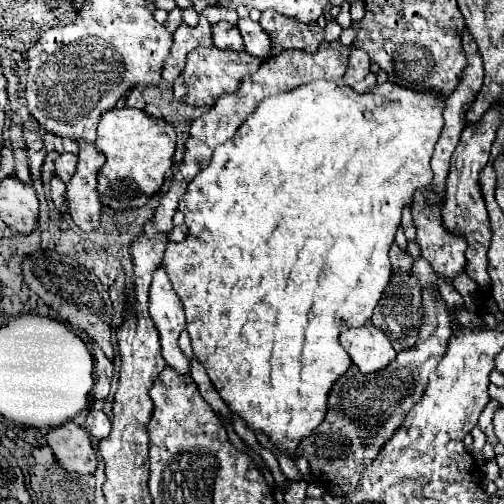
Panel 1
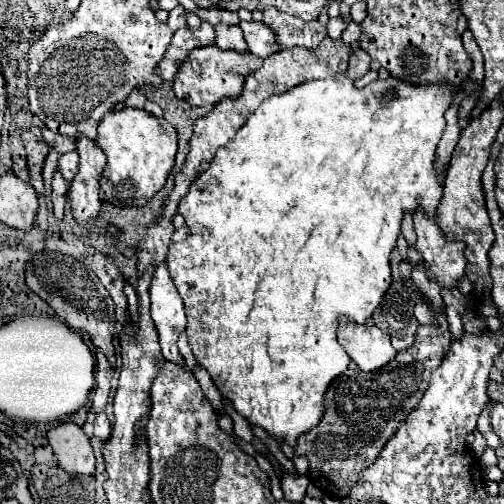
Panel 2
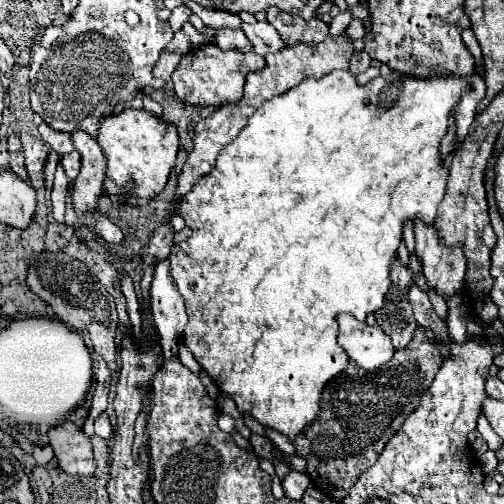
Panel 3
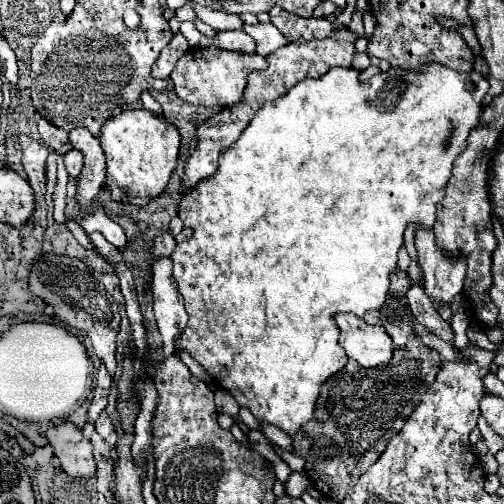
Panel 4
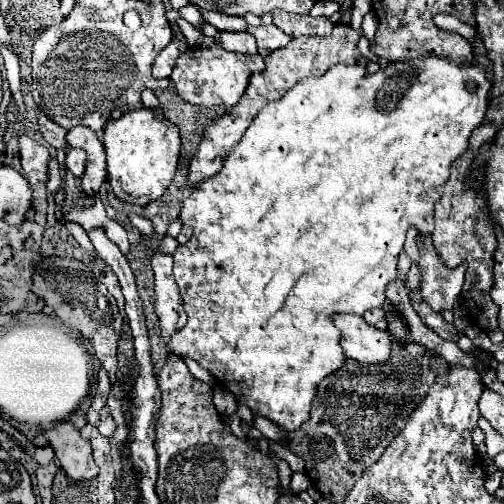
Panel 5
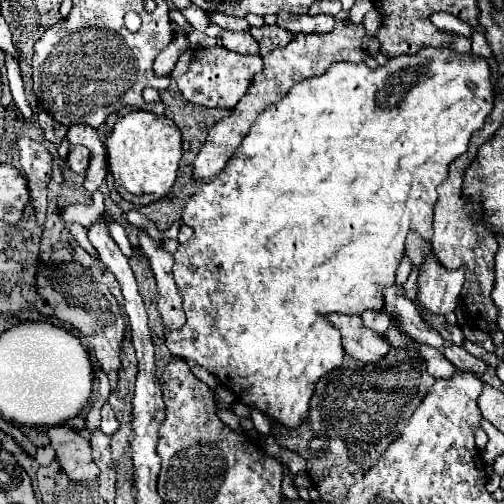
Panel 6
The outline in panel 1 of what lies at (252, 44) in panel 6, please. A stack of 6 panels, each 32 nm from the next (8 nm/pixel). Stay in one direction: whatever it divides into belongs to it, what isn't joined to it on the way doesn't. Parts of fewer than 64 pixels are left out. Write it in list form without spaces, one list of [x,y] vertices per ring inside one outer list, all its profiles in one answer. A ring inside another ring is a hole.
[[[218,22],[212,26],[214,46],[220,50],[244,50],[244,42],[240,40],[240,30],[230,26],[228,22]]]

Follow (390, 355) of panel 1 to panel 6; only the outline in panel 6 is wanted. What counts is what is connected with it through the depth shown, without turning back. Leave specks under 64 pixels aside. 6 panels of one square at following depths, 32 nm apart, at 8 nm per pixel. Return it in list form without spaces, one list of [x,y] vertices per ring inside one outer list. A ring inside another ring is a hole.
[[[328,314],[326,320],[340,330],[342,348],[346,354],[360,362],[376,362],[388,354],[390,344],[386,338],[370,328],[366,328],[360,316],[344,316],[344,314]]]

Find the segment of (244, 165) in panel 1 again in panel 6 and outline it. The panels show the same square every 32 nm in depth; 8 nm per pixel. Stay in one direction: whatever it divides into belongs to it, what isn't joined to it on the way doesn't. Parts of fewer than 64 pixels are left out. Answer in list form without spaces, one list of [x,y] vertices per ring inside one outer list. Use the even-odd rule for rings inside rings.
[[[422,48],[412,56],[388,58],[388,62],[378,68],[368,68],[364,62],[334,62],[322,76],[314,76],[292,86],[292,90],[278,104],[266,108],[258,116],[256,124],[242,140],[228,166],[212,182],[198,188],[186,202],[182,222],[194,228],[194,236],[186,244],[180,244],[174,252],[174,280],[188,320],[180,330],[166,330],[168,350],[174,356],[194,360],[212,372],[226,388],[236,392],[244,404],[256,404],[262,412],[288,428],[298,426],[308,414],[308,400],[314,394],[314,384],[320,380],[320,376],[332,368],[338,368],[344,358],[341,335],[324,318],[324,314],[346,312],[360,316],[366,310],[382,310],[382,292],[394,284],[396,268],[406,254],[406,236],[410,232],[418,232],[424,240],[432,238],[432,216],[438,198],[436,186],[446,180],[448,164],[458,154],[468,150],[472,132],[484,126],[488,114],[494,108],[496,92],[490,78],[492,72],[488,60],[476,56],[474,52],[456,54],[452,48]]]

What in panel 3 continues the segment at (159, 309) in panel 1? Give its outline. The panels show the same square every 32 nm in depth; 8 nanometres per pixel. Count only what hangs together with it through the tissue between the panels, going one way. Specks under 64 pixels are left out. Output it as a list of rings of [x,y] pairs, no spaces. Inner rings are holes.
[[[160,260],[160,264],[156,264],[154,268],[150,304],[154,324],[160,334],[162,354],[164,358],[172,358],[178,354],[178,336],[184,332],[188,316],[184,310],[184,298],[180,296],[172,280],[168,260]]]

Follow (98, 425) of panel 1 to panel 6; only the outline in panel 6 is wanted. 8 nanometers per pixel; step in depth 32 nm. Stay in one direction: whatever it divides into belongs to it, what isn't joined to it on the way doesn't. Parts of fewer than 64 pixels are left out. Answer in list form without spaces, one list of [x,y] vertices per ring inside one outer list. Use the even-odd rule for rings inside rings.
[[[106,402],[106,404],[102,406],[102,424],[100,424],[100,430],[102,430],[104,434],[114,434],[118,428],[120,428],[120,422],[118,422],[112,406]]]

